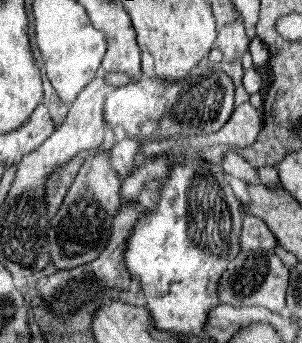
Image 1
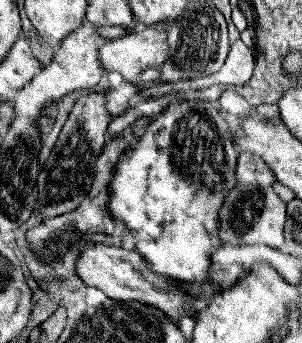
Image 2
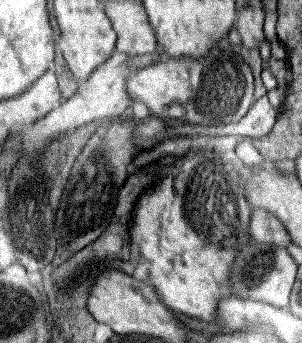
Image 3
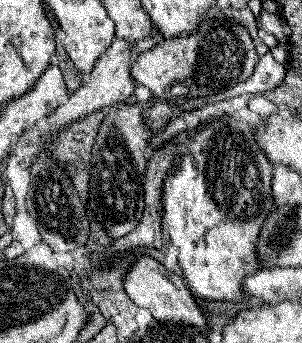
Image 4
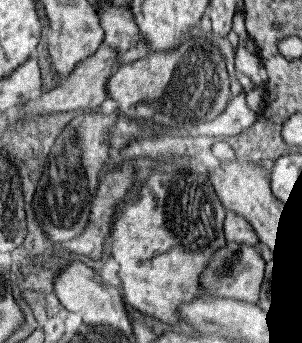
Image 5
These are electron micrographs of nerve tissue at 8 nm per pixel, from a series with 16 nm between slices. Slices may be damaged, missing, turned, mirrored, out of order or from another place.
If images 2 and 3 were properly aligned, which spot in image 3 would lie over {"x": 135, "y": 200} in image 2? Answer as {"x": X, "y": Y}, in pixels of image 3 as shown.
{"x": 149, "y": 232}

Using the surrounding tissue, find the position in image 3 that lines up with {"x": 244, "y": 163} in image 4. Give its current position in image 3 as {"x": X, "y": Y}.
{"x": 223, "y": 202}

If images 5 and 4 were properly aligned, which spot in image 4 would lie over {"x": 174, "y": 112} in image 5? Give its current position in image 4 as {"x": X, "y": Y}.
{"x": 208, "y": 83}

